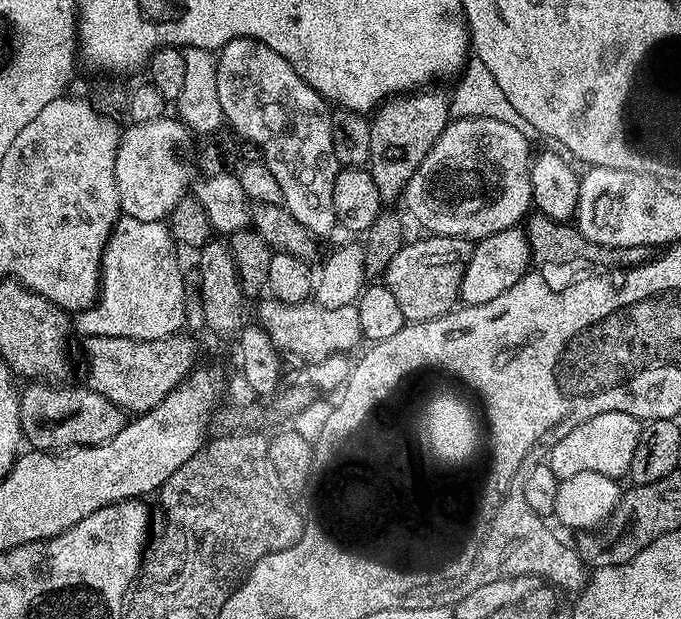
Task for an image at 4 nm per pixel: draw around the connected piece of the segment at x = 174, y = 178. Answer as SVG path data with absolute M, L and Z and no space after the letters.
M157 118L143 122L129 123L129 128L123 129L118 154L116 155L116 185L120 199L120 211L130 218L141 219L142 222L163 221L171 217L174 206L189 191L188 172L182 161L176 157L176 148L180 148L190 137L190 131L179 118Z

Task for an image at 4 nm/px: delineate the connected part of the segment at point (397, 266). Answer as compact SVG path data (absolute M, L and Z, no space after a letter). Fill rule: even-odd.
M428 234L423 238L428 249L421 256L418 245L405 243L394 258L390 259L390 264L382 275L382 282L394 294L398 306L402 306L402 314L408 322L433 320L453 311L454 305L460 300L464 265L467 264L474 247L473 241L457 236Z

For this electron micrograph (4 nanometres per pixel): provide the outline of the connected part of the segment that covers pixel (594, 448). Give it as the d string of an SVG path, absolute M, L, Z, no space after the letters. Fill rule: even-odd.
M607 412L594 414L594 418L586 418L581 424L573 423L572 429L552 448L551 463L558 466L561 477L574 474L606 474L613 478L628 476L630 462L634 458L634 446L638 446L638 438L642 427L641 421L630 414Z

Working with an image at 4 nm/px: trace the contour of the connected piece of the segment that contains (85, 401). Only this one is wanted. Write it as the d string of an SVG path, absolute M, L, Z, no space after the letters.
M32 382L28 389L19 393L20 397L20 431L23 439L28 440L36 450L67 450L70 448L86 448L101 444L118 434L126 423L126 413L114 402L102 398L92 388L59 388L56 382Z

